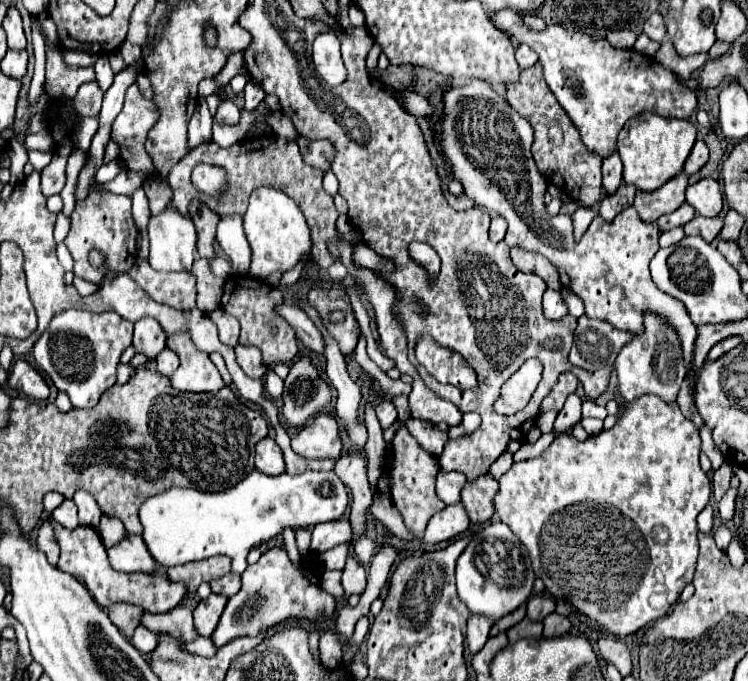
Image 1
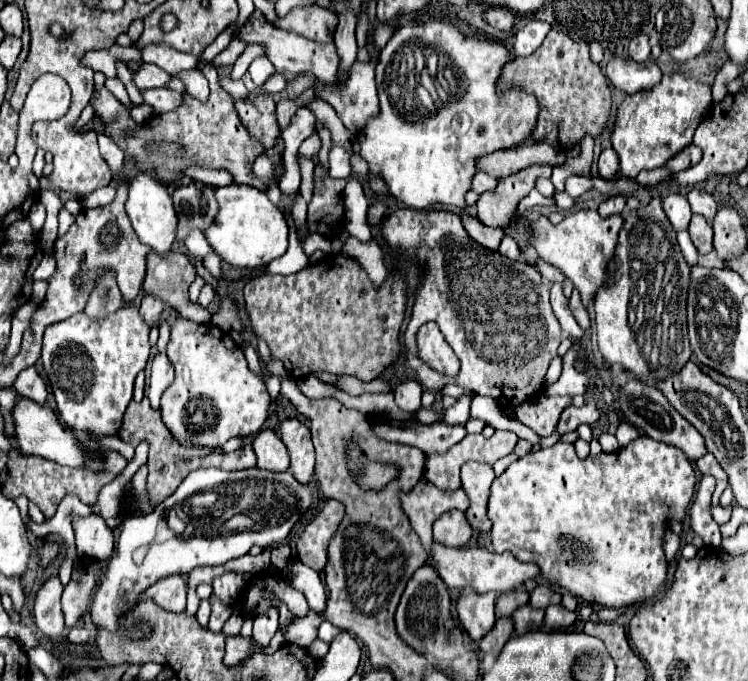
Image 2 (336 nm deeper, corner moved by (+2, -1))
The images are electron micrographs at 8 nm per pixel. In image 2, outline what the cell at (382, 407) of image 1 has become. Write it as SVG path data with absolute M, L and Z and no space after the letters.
M417 381L401 383L395 389L395 403L407 413L415 413L421 407L421 385Z

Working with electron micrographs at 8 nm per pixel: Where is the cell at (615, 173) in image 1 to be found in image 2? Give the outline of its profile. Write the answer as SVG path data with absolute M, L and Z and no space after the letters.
M607 147L601 151L597 167L599 167L599 175L603 179L613 179L619 173L619 157L613 147Z

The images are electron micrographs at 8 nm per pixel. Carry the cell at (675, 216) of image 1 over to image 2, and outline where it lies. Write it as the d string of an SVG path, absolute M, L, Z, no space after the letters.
M671 193L663 199L663 209L665 209L665 215L667 219L671 221L673 229L675 231L681 231L681 229L687 229L693 213L691 213L691 207L687 203L687 199L681 195L681 193Z

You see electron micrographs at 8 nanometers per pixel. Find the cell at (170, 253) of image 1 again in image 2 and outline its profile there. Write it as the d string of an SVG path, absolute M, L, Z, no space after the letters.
M137 173L133 177L133 181L129 185L129 199L127 199L125 209L129 213L129 219L131 219L133 229L141 243L149 245L159 255L165 255L171 251L173 241L175 241L175 231L177 231L177 215L173 209L171 195L167 193L167 189L159 183L159 179L155 175Z

